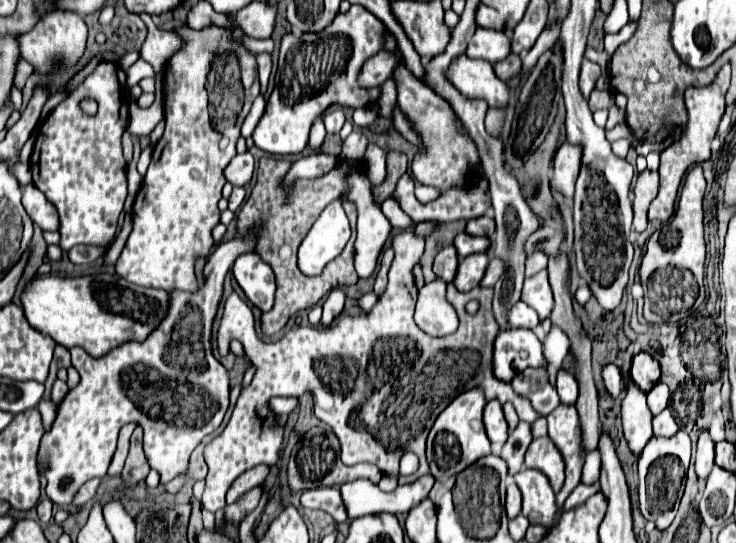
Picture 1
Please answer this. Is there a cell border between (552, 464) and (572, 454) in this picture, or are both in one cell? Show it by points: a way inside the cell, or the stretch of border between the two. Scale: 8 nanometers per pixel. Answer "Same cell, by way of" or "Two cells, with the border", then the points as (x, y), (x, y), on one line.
Two cells, with the border (547, 435), (558, 448), (558, 451), (561, 452), (565, 463), (565, 481), (561, 491), (556, 493)

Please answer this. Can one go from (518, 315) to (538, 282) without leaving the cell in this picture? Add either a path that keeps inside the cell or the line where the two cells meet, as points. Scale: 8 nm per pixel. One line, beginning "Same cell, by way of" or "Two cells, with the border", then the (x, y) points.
Two cells, with the border (521, 299), (523, 302), (525, 302), (525, 304), (528, 304), (531, 308), (534, 308), (534, 311), (536, 311), (536, 313), (538, 314), (540, 323)

